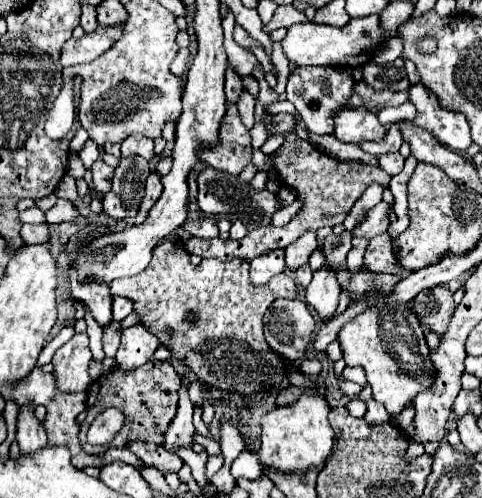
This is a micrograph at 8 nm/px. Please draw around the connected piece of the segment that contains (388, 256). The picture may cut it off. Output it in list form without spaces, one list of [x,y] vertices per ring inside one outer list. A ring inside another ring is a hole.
[[[386,232],[370,240],[366,248],[364,264],[370,266],[370,270],[374,270],[376,274],[392,274],[392,276],[398,276],[400,280],[410,274],[410,270],[404,270],[398,266],[394,252],[392,252],[392,240]]]

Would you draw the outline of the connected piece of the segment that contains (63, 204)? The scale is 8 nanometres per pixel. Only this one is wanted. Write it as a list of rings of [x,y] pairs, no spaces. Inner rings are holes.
[[[58,200],[56,206],[46,212],[46,222],[48,222],[48,224],[58,224],[58,222],[74,220],[74,218],[78,218],[78,216],[80,216],[80,214],[78,214],[78,210],[76,210],[76,206],[74,206],[72,202],[68,202],[68,200]]]

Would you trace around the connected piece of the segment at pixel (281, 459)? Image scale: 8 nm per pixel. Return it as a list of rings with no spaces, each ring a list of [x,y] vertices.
[[[320,392],[302,394],[296,402],[290,402],[286,406],[276,406],[274,410],[266,412],[260,420],[262,426],[260,450],[256,454],[250,454],[246,450],[240,452],[240,456],[232,462],[232,476],[254,480],[262,476],[260,462],[280,472],[304,472],[310,466],[322,464],[332,450],[332,436],[334,436],[334,430],[328,422],[328,412],[330,404]]]

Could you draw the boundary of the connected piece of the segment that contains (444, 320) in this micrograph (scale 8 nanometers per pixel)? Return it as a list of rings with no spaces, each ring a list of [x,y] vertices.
[[[434,286],[430,290],[424,290],[416,296],[416,300],[410,302],[412,310],[416,312],[418,320],[428,326],[438,336],[446,332],[448,322],[456,310],[456,304],[452,300],[452,292],[444,286]]]

